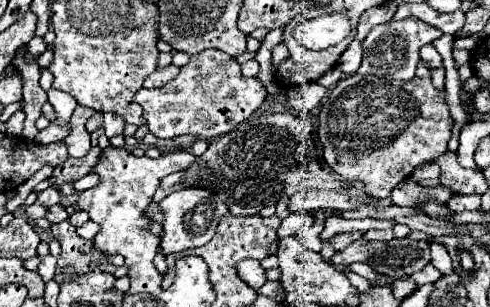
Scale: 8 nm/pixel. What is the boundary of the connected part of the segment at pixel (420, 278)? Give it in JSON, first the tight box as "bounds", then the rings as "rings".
{"bounds":[408,263,442,285],"rings":[[[428,263],[424,269],[412,273],[408,279],[412,279],[416,285],[424,285],[424,283],[434,283],[434,281],[438,281],[440,277],[442,277],[442,273],[440,273],[432,263]]]}

